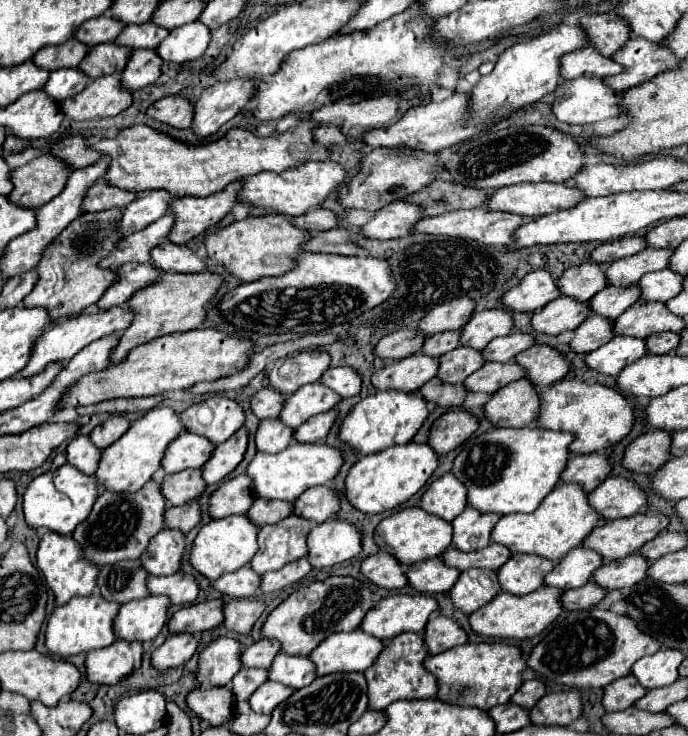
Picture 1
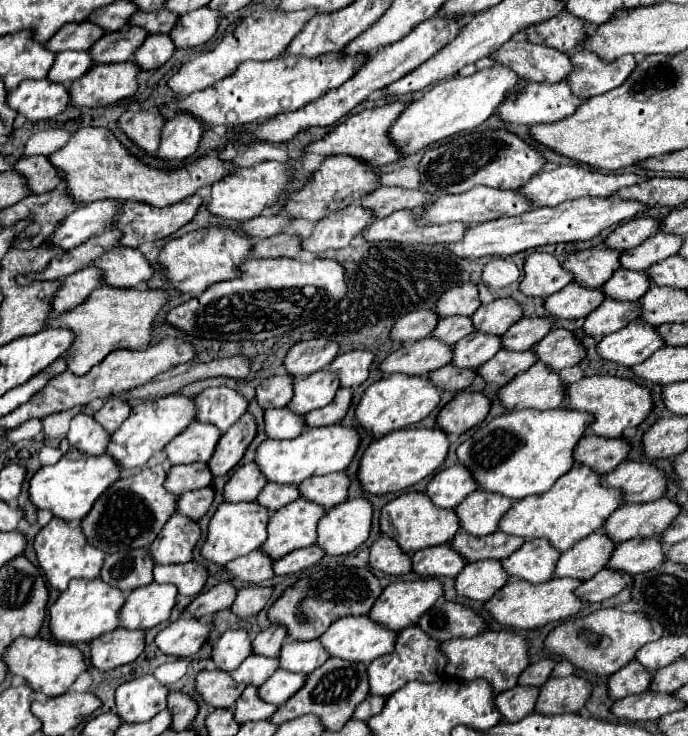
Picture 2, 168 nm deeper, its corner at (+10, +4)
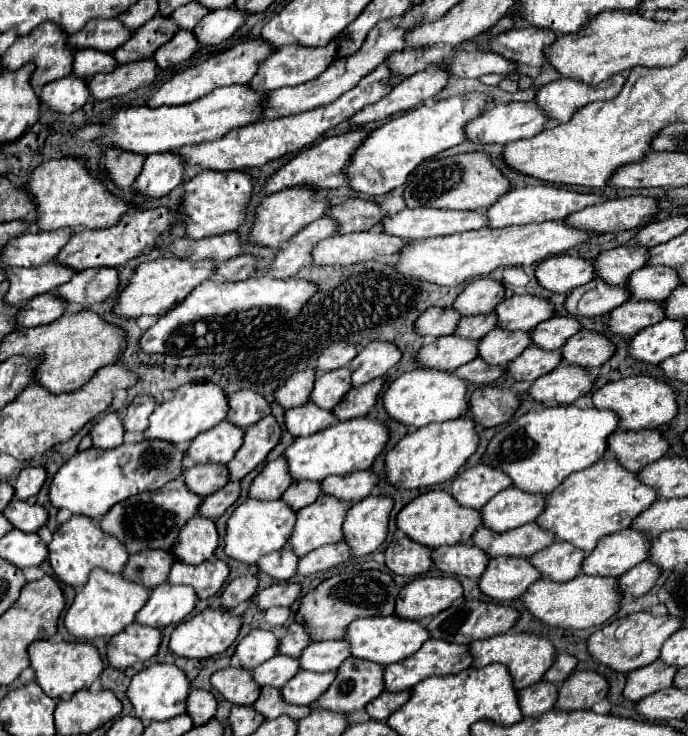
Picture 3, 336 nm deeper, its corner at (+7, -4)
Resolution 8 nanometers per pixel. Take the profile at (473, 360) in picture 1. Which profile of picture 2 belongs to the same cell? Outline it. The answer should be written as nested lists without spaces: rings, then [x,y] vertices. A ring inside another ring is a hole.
[[[472,332],[454,344],[452,364],[458,368],[478,368],[488,362],[502,348],[502,338],[492,334]]]

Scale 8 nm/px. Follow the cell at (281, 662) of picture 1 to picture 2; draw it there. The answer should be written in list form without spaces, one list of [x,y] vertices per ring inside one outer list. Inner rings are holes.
[[[288,640],[284,642],[280,652],[280,668],[310,674],[312,670],[320,668],[328,658],[330,654],[320,646],[320,640],[308,640],[308,642]]]

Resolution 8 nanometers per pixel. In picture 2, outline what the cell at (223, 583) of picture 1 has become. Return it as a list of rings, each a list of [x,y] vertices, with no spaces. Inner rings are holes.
[[[262,548],[246,554],[246,556],[240,556],[232,562],[226,564],[226,568],[236,576],[240,578],[242,582],[254,582],[254,584],[260,584],[264,580],[270,580],[274,576],[274,570],[272,570],[272,558],[266,556],[262,552]]]

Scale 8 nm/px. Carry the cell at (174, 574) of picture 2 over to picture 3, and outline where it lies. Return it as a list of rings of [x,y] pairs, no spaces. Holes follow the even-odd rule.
[[[211,558],[199,566],[187,566],[183,562],[175,562],[167,576],[169,584],[191,586],[199,600],[205,600],[219,592],[225,578],[229,576],[229,568],[225,562]]]

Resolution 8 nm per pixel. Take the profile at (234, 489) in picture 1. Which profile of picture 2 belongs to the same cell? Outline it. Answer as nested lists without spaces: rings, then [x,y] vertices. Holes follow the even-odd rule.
[[[256,462],[242,464],[232,474],[230,482],[224,486],[224,500],[226,502],[252,502],[258,498],[258,494],[264,488],[264,474],[260,474],[260,468]]]

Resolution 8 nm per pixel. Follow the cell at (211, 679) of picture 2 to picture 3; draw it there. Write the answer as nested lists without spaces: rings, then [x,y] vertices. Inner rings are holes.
[[[225,668],[211,676],[211,686],[219,690],[219,694],[237,706],[253,706],[259,696],[259,686],[253,682],[251,672],[243,668]]]

